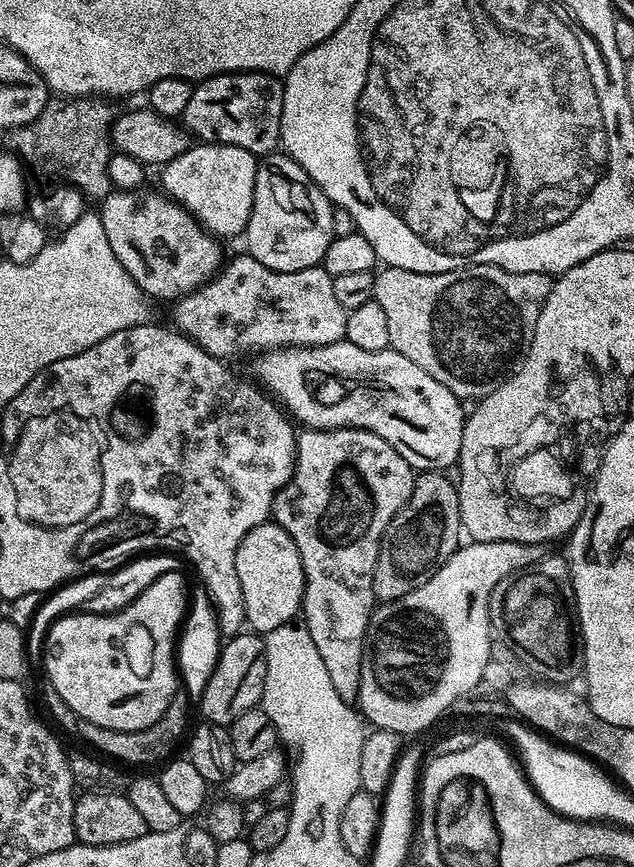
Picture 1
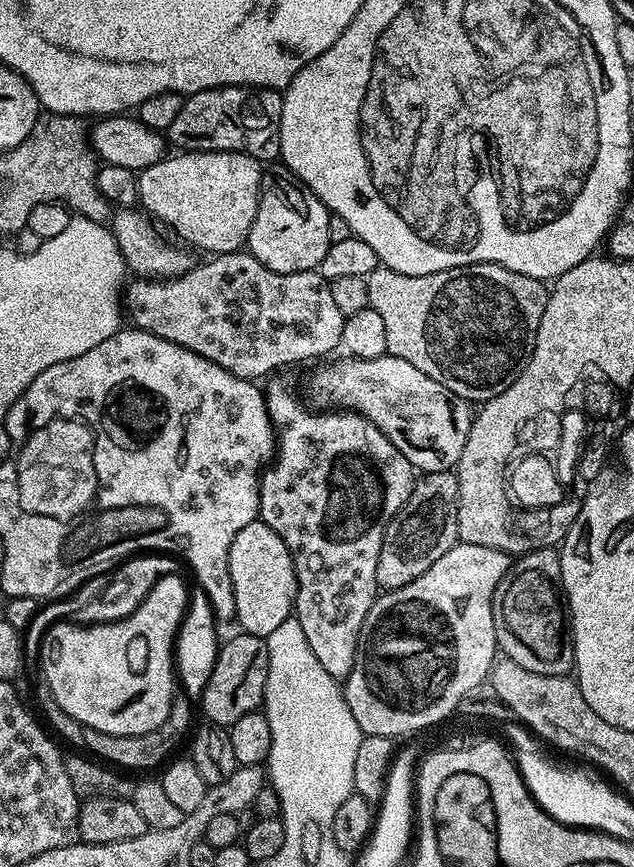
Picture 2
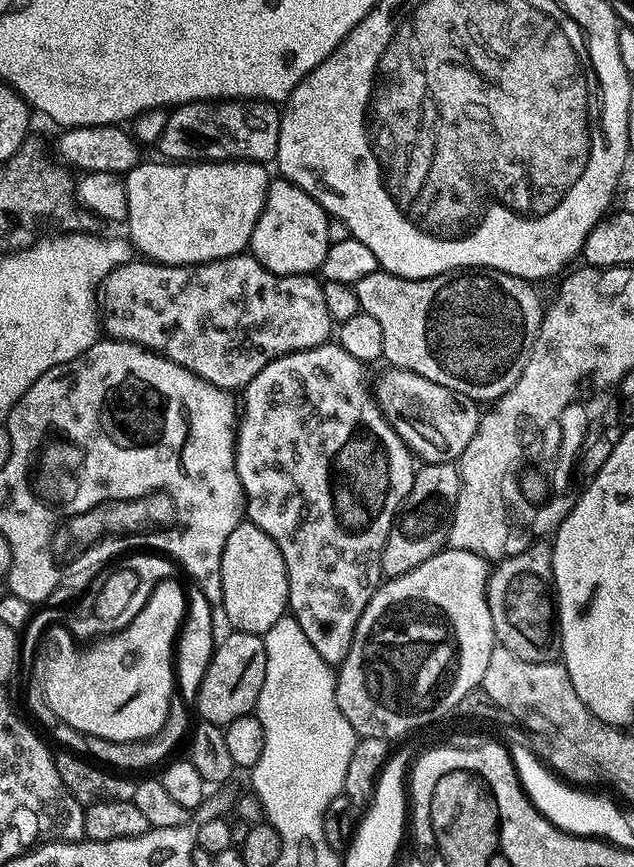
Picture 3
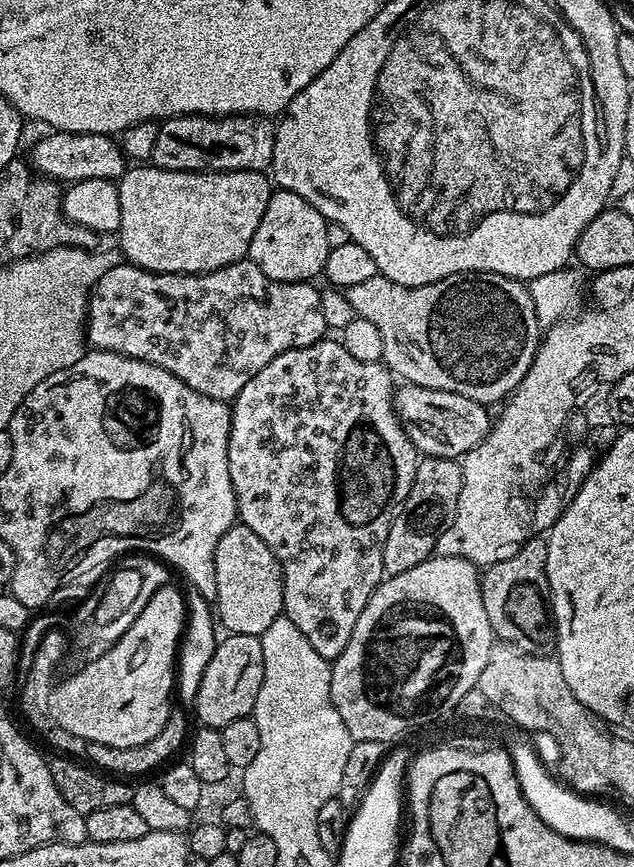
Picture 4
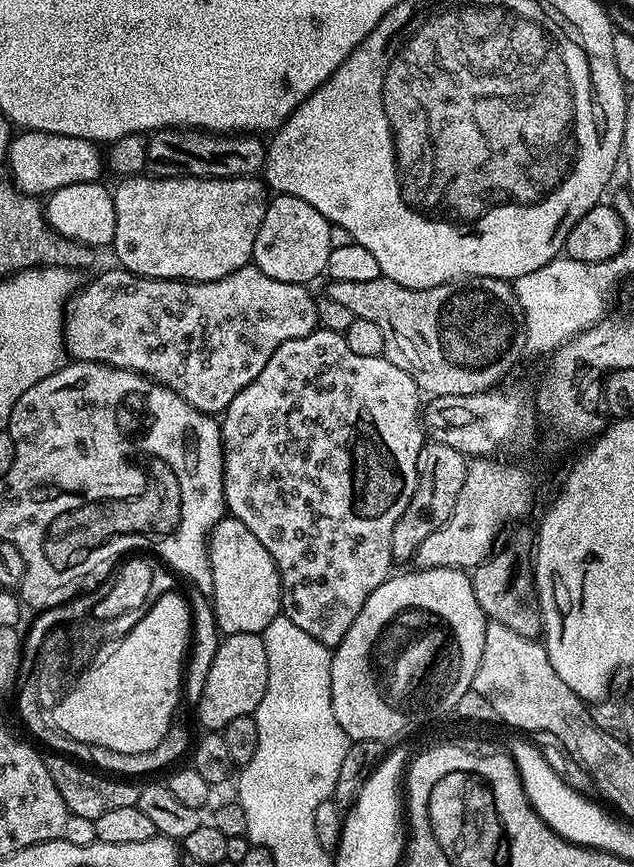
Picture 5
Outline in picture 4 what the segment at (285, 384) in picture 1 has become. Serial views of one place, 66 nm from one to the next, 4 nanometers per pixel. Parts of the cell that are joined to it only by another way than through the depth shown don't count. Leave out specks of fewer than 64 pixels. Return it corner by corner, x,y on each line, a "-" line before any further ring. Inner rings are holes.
407,382
395,389
394,411
417,453
424,456
463,457
465,452
482,442
490,427
489,409
485,405
462,394
430,390

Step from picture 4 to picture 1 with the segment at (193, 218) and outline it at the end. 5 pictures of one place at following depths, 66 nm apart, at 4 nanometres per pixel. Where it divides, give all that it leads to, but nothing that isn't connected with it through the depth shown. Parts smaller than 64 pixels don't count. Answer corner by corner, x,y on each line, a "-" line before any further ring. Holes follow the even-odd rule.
196,142
159,169
165,196
176,201
217,238
236,236
245,231
254,206
254,178
258,158
242,146

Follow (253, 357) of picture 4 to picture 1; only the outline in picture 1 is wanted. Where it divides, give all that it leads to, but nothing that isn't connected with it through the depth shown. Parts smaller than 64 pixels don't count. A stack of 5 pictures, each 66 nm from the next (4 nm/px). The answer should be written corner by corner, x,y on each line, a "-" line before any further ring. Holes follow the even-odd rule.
247,254
236,256
225,263
216,275
209,278
201,288
195,288
190,294
180,297
171,305
175,331
189,336
206,354
227,361
228,356
239,352
259,353
274,348
317,348
344,339
348,313
334,298
334,282
323,266
279,272
262,266
254,257

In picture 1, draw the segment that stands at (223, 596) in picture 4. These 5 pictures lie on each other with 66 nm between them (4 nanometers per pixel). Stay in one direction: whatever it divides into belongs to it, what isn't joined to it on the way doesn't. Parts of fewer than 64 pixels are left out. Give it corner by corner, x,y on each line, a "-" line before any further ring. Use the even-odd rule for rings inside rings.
275,522
259,524
242,538
236,551
238,566
238,582
242,585
242,602
247,627
257,634
267,634
278,630
278,626
291,624
297,619
304,602
304,571
302,558
298,554
298,546
294,546
294,538
282,530

